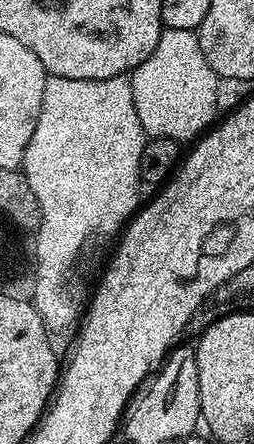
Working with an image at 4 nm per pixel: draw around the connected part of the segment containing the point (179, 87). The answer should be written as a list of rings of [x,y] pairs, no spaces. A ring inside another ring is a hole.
[[[162,29],[155,52],[133,69],[131,81],[135,112],[149,138],[170,138],[189,144],[206,133],[218,117],[219,79],[207,64],[207,56],[203,56],[203,48],[199,48],[192,30]]]

